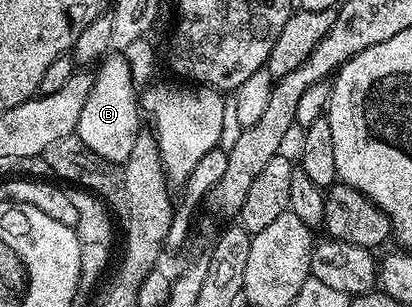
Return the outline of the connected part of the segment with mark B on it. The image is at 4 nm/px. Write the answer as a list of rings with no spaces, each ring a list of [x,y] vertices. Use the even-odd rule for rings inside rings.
[[[114,51],[103,57],[98,68],[84,111],[80,111],[76,136],[100,160],[124,163],[128,155],[132,155],[132,146],[140,132],[140,89],[132,77],[128,59],[121,52]]]

